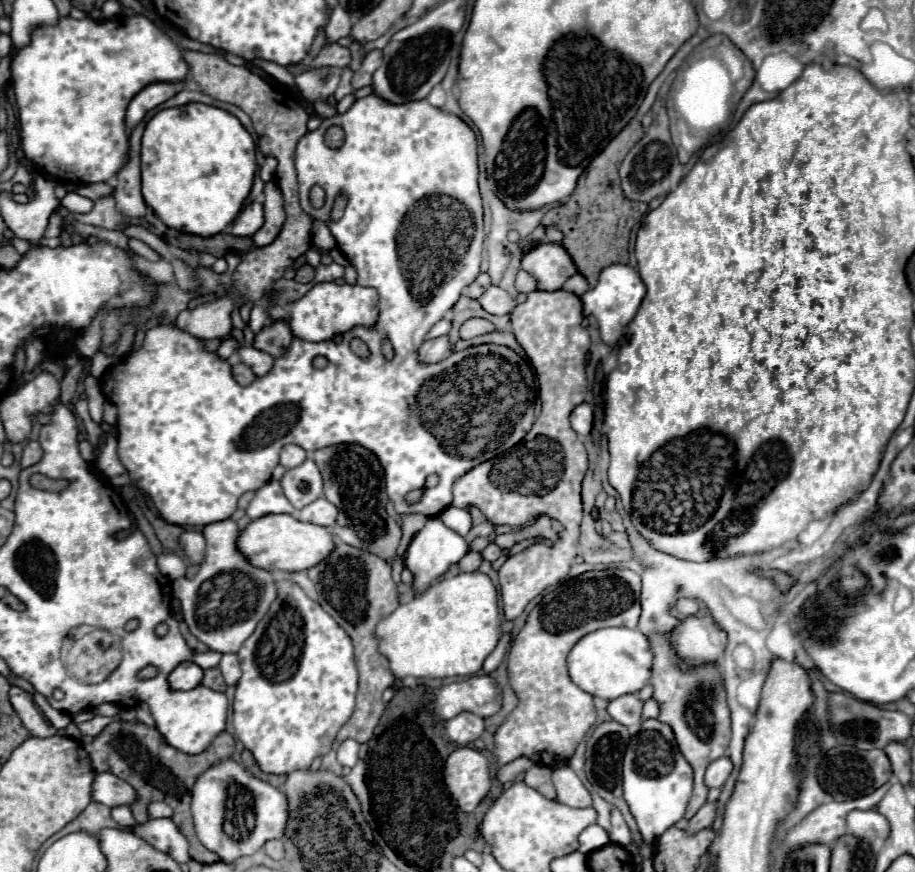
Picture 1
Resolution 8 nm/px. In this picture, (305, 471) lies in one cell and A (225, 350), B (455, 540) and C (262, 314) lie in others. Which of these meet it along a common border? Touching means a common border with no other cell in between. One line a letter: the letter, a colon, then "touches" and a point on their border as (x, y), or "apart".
A: apart
B: apart
C: apart

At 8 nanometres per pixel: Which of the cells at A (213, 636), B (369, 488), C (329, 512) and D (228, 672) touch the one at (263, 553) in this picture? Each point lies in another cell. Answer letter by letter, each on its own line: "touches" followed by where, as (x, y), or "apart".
A: touches (247, 557)
B: touches (332, 534)
C: touches (313, 523)
D: apart

